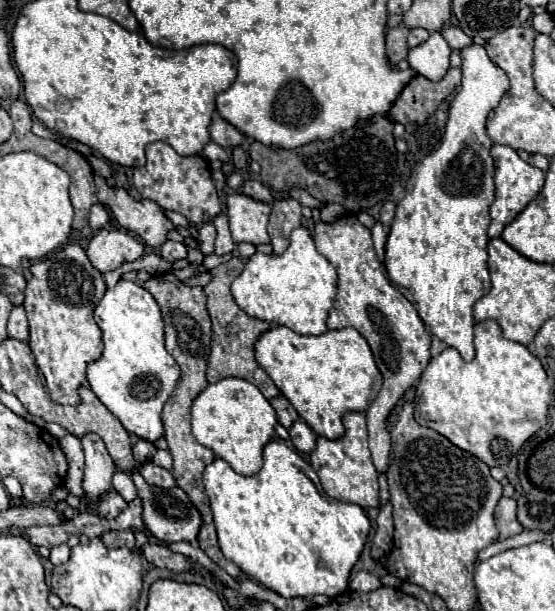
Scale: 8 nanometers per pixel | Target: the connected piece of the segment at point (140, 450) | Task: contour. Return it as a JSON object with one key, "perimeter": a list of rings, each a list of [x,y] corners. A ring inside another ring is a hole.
{"perimeter":[[[139,440],[133,446],[133,458],[135,458],[137,464],[147,464],[155,456],[155,452],[157,452],[157,448],[147,440]]]}

